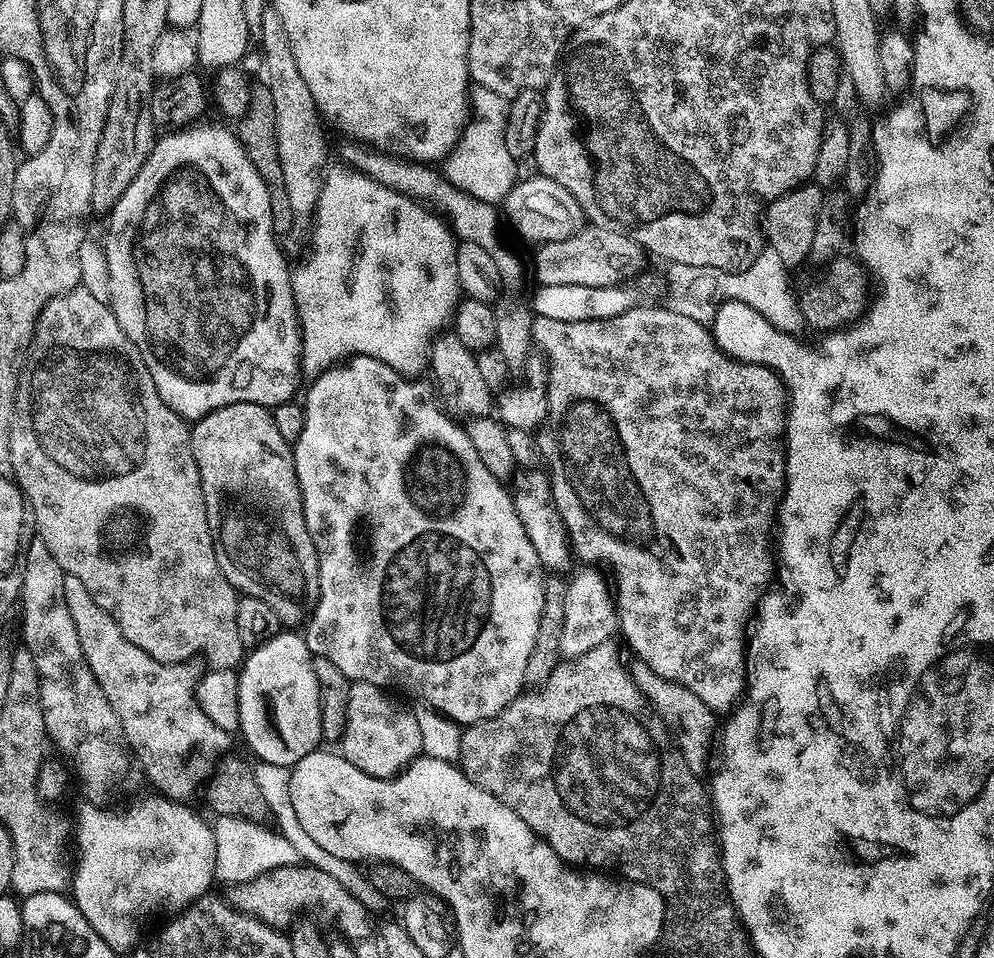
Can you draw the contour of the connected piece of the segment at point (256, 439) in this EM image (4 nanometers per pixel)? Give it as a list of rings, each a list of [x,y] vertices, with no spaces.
[[[261,404],[222,406],[218,410],[206,414],[201,420],[195,421],[191,425],[190,431],[192,433],[190,446],[194,454],[194,462],[198,466],[202,498],[206,502],[206,518],[208,519],[214,550],[218,558],[218,566],[222,570],[222,574],[236,587],[237,593],[253,596],[254,598],[262,598],[262,602],[267,602],[274,609],[274,614],[278,614],[280,623],[285,629],[299,629],[307,621],[308,617],[312,615],[312,611],[316,608],[316,603],[320,597],[320,559],[316,553],[310,530],[306,526],[304,499],[302,498],[302,490],[300,489],[298,474],[296,473],[296,457],[293,445],[288,444],[286,438],[282,438],[282,434],[278,434],[278,426],[274,426],[274,418],[271,411],[263,408]]]

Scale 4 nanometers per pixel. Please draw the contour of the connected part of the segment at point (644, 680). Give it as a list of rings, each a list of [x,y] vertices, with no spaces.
[[[639,662],[633,663],[630,668],[632,677],[642,690],[648,703],[658,715],[660,721],[668,727],[668,731],[680,753],[684,756],[686,766],[694,773],[703,773],[703,768],[708,764],[708,751],[712,748],[712,739],[718,736],[718,716],[698,698],[698,694],[690,694],[684,686],[678,686],[673,680],[666,680],[654,674],[650,666]]]

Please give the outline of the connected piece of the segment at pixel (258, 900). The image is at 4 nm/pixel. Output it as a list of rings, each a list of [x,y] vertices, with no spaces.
[[[305,863],[263,872],[258,878],[231,885],[227,891],[228,903],[237,908],[241,916],[252,916],[277,930],[287,929],[293,923],[292,916],[299,914],[300,904],[317,904],[320,907],[321,918],[326,923],[333,924],[344,935],[341,937],[345,941],[364,940],[374,932],[371,920],[373,917],[366,906],[354,898],[349,890],[339,885],[337,879]]]

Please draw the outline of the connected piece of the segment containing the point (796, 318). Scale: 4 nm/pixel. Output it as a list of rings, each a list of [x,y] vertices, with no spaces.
[[[765,247],[758,254],[758,258],[749,268],[738,272],[723,272],[720,268],[710,266],[710,276],[716,278],[718,276],[718,290],[722,294],[728,294],[728,300],[737,300],[746,306],[753,308],[758,314],[768,320],[770,326],[776,327],[780,324],[777,331],[785,334],[800,334],[796,332],[805,331],[804,315],[800,309],[800,301],[797,293],[792,293],[792,288],[788,285],[789,269],[784,267],[782,258],[778,258],[778,254],[774,254],[774,250]]]

